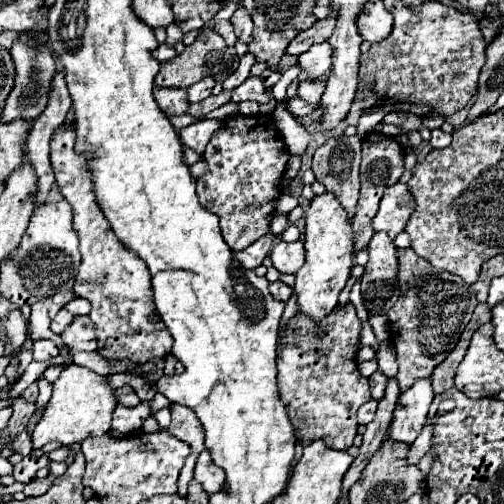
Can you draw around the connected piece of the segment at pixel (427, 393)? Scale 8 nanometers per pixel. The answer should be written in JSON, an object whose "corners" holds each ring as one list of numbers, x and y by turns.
{"corners":[[416,380,410,390,400,394,394,410,394,422,390,426,390,438,394,442,412,444,418,438,426,424,432,398,434,390,430,380]]}

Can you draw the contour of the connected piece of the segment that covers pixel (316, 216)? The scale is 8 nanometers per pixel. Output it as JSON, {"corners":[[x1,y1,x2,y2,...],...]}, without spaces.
{"corners":[[324,192,314,196,306,210,306,232,304,232,304,248,306,262,296,274,294,292,298,296,300,312,308,314,316,322,328,316,338,306,338,296,350,278,350,270,354,266,354,230,352,218,338,204,332,192]]}

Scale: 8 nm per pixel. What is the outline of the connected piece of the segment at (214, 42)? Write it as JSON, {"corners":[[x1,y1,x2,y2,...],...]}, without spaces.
{"corners":[[204,30,194,44,186,46,186,50,182,54,178,54,176,58,162,62,160,64,160,72,154,80,156,86,168,86,168,88,190,88,192,84,200,82,202,78,210,76,214,80,226,80,236,68,238,68,240,56,236,54,234,48,230,48,222,36,218,36,214,30]]}

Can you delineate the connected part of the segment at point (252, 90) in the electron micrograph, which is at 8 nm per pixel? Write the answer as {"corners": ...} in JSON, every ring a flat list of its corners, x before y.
{"corners":[[248,76,246,82,240,84,232,92,232,102,244,102,244,100,256,100,258,104,268,102,266,88,264,88,264,84,262,84,262,80,258,76]]}

